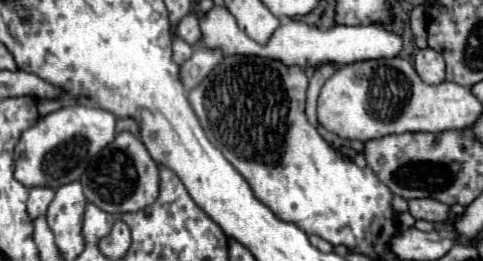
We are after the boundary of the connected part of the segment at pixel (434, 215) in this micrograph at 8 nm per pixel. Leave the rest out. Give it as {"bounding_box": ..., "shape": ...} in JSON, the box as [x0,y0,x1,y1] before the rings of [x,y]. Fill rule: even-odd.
{"bounding_box":[409,200,449,222],"shape":[[[409,200],[409,212],[415,218],[427,220],[427,222],[443,222],[449,216],[449,206],[439,204],[439,200]]]}

